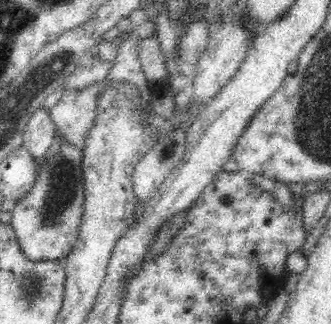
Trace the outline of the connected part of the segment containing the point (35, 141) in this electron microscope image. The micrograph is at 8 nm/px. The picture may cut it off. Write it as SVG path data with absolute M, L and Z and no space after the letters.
M38 106L31 114L24 128L23 146L35 158L37 164L44 160L44 154L56 140L55 126L49 111Z

